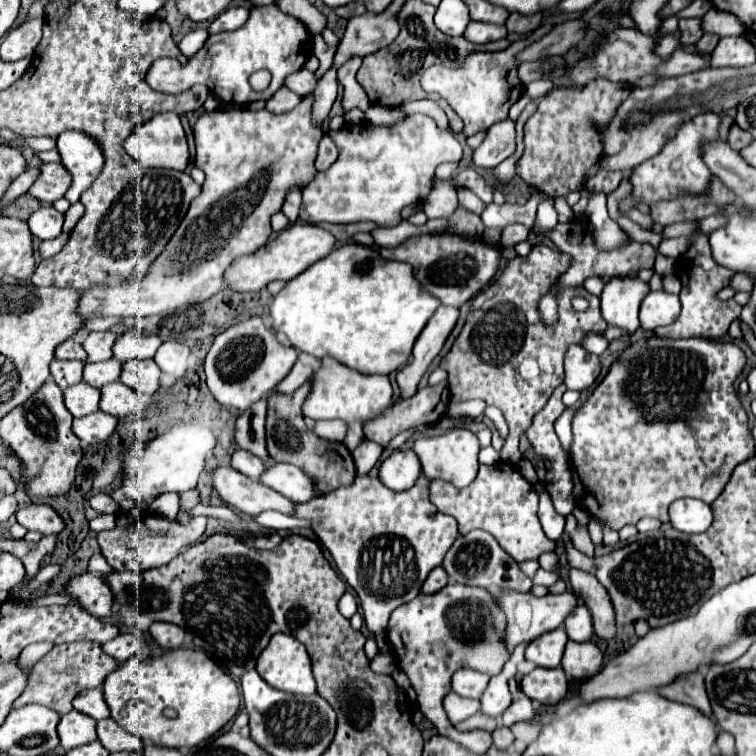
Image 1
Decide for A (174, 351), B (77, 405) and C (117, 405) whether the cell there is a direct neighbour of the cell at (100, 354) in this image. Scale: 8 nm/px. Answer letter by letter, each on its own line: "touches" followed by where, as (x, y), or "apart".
A: apart
B: apart
C: apart

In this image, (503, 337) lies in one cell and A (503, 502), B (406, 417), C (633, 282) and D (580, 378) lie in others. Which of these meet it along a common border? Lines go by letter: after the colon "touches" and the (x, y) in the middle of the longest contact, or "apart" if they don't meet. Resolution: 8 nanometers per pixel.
A: touches (507, 461)
B: touches (448, 391)
C: touches (601, 313)
D: touches (563, 359)

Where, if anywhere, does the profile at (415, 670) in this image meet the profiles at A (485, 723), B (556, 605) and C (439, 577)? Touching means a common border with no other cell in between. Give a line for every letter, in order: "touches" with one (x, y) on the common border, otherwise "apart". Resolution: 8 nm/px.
A: touches (472, 729)
B: touches (505, 618)
C: touches (435, 591)

